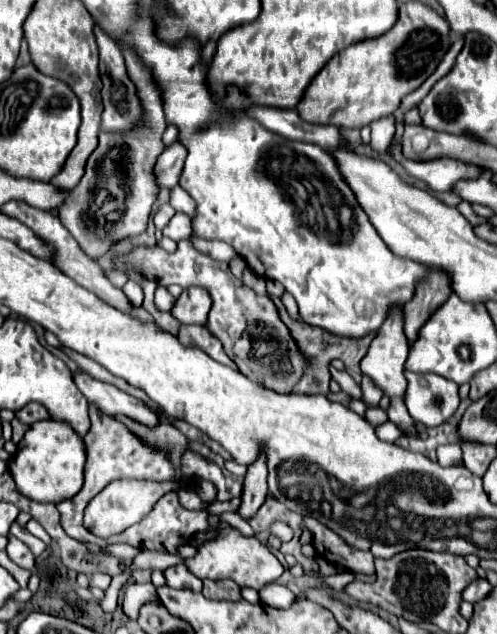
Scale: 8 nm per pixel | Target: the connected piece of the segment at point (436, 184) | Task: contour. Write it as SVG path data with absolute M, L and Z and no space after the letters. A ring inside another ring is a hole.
M400 145L394 147L392 157L404 165L404 169L424 181L432 191L450 191L452 185L462 179L462 177L476 177L480 169L476 165L450 159L450 157L440 157L440 159L430 159L430 161L410 161L400 155Z

